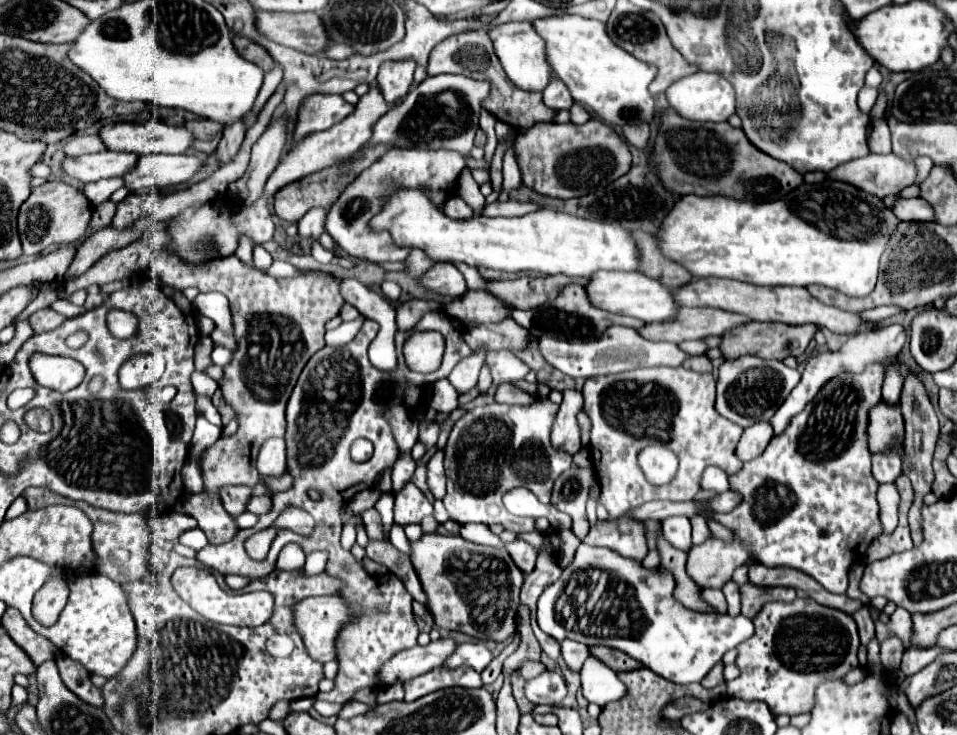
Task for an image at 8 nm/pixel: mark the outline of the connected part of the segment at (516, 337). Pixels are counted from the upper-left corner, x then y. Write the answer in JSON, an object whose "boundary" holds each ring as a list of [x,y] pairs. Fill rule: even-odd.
{"boundary":[[[507,318],[499,324],[471,326],[471,330],[463,332],[465,342],[477,350],[477,346],[487,346],[489,350],[527,350],[531,332],[523,330],[513,318]]]}

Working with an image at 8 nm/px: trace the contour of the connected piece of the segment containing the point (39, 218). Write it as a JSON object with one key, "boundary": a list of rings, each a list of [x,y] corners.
{"boundary":[[[45,182],[31,190],[31,196],[23,202],[19,210],[19,236],[23,244],[23,254],[29,258],[45,254],[51,246],[71,244],[83,238],[87,224],[91,220],[91,202],[73,186],[65,182]]]}

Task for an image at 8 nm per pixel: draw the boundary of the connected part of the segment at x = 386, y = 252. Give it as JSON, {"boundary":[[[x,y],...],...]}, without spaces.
{"boundary":[[[389,150],[385,156],[381,156],[371,168],[363,170],[337,198],[337,202],[329,208],[325,218],[325,230],[331,234],[331,238],[337,242],[337,246],[347,252],[349,256],[369,260],[369,262],[401,262],[407,258],[407,248],[397,248],[389,232],[373,232],[369,228],[369,220],[381,210],[383,200],[381,194],[391,186],[409,186],[427,190],[427,196],[443,208],[443,200],[453,192],[455,182],[463,170],[465,162],[461,154],[447,152],[447,150]]]}

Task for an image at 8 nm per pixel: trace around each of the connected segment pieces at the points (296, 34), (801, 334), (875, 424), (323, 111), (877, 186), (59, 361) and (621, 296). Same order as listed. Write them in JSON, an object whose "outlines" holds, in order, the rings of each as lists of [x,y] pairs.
{"outlines":[[[[257,10],[255,26],[259,26],[259,32],[265,38],[305,54],[321,54],[329,44],[321,18],[315,12],[271,14],[271,12]]],[[[747,322],[747,326],[737,326],[735,330],[727,330],[727,334],[721,336],[721,352],[723,358],[739,358],[743,354],[753,354],[761,358],[775,358],[783,360],[787,356],[803,356],[809,340],[815,336],[817,328],[813,324],[803,326],[789,326],[789,324],[771,324],[771,322]]],[[[879,402],[875,408],[871,408],[869,422],[867,422],[867,442],[869,450],[875,452],[885,452],[895,436],[903,434],[903,416],[899,410],[899,404],[887,404]]],[[[311,94],[311,98],[303,98],[303,104],[299,104],[299,112],[297,112],[297,126],[293,130],[293,142],[301,142],[307,134],[331,128],[333,124],[347,118],[351,110],[353,106],[337,94]]],[[[869,154],[865,158],[841,164],[835,170],[827,172],[825,176],[829,180],[847,182],[877,198],[885,198],[885,196],[897,196],[901,188],[913,184],[915,164],[905,162],[895,154],[887,156]]],[[[33,354],[29,367],[36,382],[53,390],[67,392],[77,387],[85,376],[83,365],[71,358]]],[[[599,270],[585,284],[585,290],[587,290],[587,296],[591,298],[593,306],[599,306],[599,310],[633,316],[643,322],[663,322],[663,320],[669,320],[671,316],[675,316],[675,312],[677,312],[677,304],[673,302],[673,292],[669,288],[665,288],[661,282],[647,278],[641,272]]]]}

